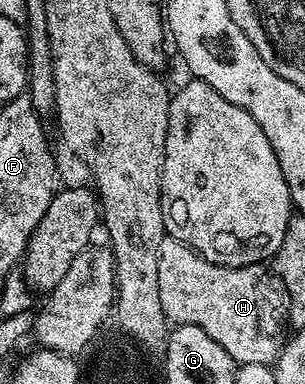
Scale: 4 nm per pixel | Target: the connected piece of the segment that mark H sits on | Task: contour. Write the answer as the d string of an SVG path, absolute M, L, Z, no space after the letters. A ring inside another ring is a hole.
M166 237L159 247L158 299L162 299L162 311L169 322L176 325L202 327L240 365L271 366L279 358L286 344L286 322L288 319L288 292L280 278L264 270L263 264L230 267L215 265L200 256L184 242Z

